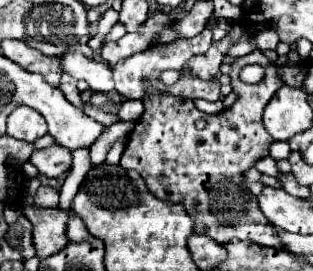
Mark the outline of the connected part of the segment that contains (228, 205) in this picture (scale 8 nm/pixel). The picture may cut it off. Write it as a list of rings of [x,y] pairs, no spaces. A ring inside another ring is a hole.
[[[259,50],[235,58],[229,76],[237,100],[231,108],[213,116],[199,112],[193,102],[185,98],[163,98],[163,94],[147,98],[145,112],[135,124],[125,148],[125,168],[139,172],[151,194],[159,200],[183,204],[195,222],[197,234],[207,234],[219,244],[239,238],[281,250],[283,246],[279,246],[279,238],[275,238],[273,224],[263,218],[255,196],[243,184],[243,172],[257,160],[269,156],[273,140],[263,126],[263,108],[283,82],[277,76],[277,68]],[[247,64],[259,64],[267,70],[267,78],[259,86],[249,86],[239,80],[239,70]],[[199,118],[207,120],[205,130],[193,126]]]

